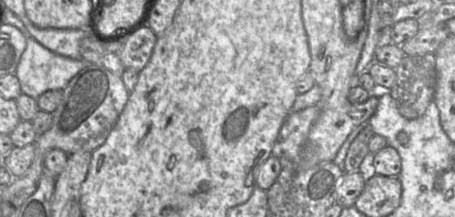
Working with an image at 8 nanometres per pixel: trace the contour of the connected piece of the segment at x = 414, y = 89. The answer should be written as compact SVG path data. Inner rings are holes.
M435 53L405 55L394 69L396 81L389 93L400 114L407 119L422 116L434 100L437 83Z

